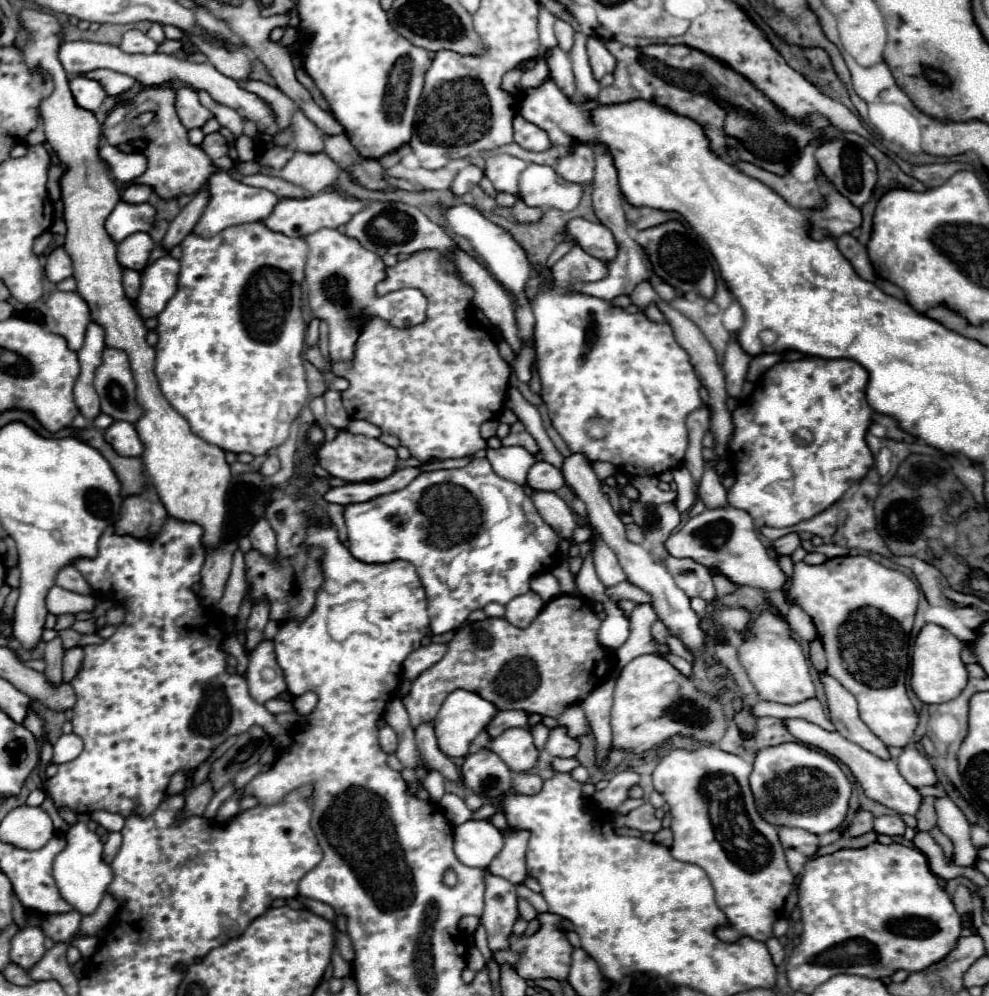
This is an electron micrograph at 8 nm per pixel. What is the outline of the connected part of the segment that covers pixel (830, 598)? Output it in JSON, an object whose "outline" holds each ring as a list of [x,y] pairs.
{"outline":[[[847,555],[847,557],[827,559],[821,565],[807,565],[805,561],[795,563],[787,599],[793,605],[799,605],[813,619],[825,649],[827,673],[835,677],[849,693],[853,693],[853,697],[859,703],[859,715],[867,723],[867,727],[889,747],[909,745],[917,727],[917,713],[913,709],[911,699],[907,697],[905,671],[909,667],[907,645],[919,601],[917,585],[901,571],[887,569],[865,555],[855,555],[855,557]]]}

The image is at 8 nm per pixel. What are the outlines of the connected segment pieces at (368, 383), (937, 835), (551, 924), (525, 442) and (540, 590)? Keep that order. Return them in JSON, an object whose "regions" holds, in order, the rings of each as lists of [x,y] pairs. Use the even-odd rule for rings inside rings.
{"regions":[[[[421,251],[421,255],[411,255],[399,261],[389,269],[389,275],[377,291],[397,291],[401,287],[417,287],[429,301],[427,321],[409,327],[397,329],[389,327],[389,323],[381,323],[381,319],[373,319],[373,323],[365,323],[365,331],[361,331],[361,339],[357,341],[357,355],[353,367],[345,363],[331,363],[331,371],[339,377],[349,379],[349,391],[343,391],[343,405],[349,417],[371,421],[381,429],[381,433],[393,435],[401,441],[403,447],[409,449],[411,457],[421,463],[431,459],[459,459],[471,457],[479,449],[485,449],[487,443],[479,435],[479,427],[495,419],[505,403],[505,393],[509,387],[509,365],[501,359],[495,341],[487,331],[479,329],[471,321],[471,303],[469,303],[469,287],[437,259],[437,251]]],[[[935,827],[935,829],[931,831],[931,837],[933,837],[941,847],[943,847],[943,851],[945,851],[947,857],[953,857],[953,845],[951,845],[951,841],[949,841],[941,831],[939,831],[939,827]]],[[[543,913],[537,917],[541,923],[541,929],[533,935],[533,937],[515,937],[511,939],[511,951],[519,957],[517,961],[517,973],[523,979],[539,979],[539,977],[553,977],[553,979],[567,979],[569,975],[569,965],[571,965],[571,953],[573,947],[569,945],[565,933],[559,929],[561,919],[557,919],[557,915],[553,913]]],[[[517,421],[517,423],[511,425],[511,433],[503,439],[503,445],[521,445],[521,447],[525,447],[529,453],[533,453],[533,455],[539,453],[539,447],[537,447],[535,439],[525,431],[525,427],[523,427],[521,421]]],[[[545,573],[545,575],[535,575],[533,577],[533,583],[531,583],[531,589],[547,603],[551,599],[555,599],[561,589],[559,589],[559,581],[553,573]]]]}

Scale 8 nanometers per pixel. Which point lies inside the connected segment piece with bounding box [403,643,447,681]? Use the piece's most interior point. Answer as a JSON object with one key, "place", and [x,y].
{"place":[425,657]}

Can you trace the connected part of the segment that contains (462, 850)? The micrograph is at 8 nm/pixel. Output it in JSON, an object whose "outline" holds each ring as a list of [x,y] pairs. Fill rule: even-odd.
{"outline":[[[467,821],[455,827],[455,855],[469,867],[487,869],[501,847],[503,835],[489,821]]]}

